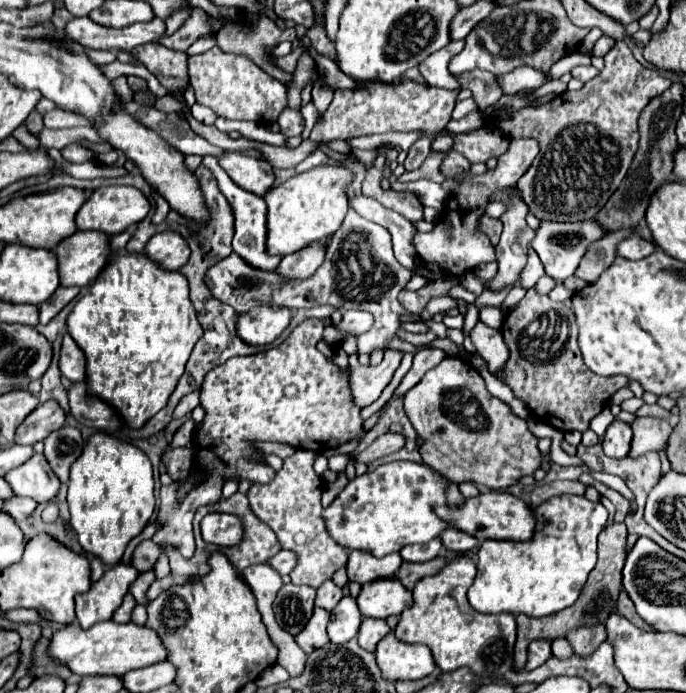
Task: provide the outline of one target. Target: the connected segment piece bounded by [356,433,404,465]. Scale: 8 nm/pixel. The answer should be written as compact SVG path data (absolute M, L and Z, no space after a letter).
M388 433L388 435L378 437L368 449L356 453L356 461L368 465L368 463L372 463L372 461L378 459L378 457L384 457L384 455L388 455L388 453L400 451L402 447L404 447L404 437L402 437L402 435L396 435L396 433L394 433L394 435Z

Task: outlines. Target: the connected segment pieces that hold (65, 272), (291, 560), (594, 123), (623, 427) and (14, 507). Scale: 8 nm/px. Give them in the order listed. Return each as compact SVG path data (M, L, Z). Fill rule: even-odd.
M76 231L58 247L60 283L64 287L86 287L94 283L102 267L110 261L110 235L100 231Z
M280 551L278 555L274 555L272 559L266 561L272 569L276 569L280 573L282 579L286 579L286 575L292 571L292 567L296 565L296 555L292 551Z
M618 41L614 49L604 55L604 69L588 81L580 91L564 91L556 95L550 103L538 107L526 107L520 111L504 113L494 117L496 127L500 127L512 139L536 139L540 153L532 167L518 181L518 191L522 201L528 205L530 213L538 219L548 221L586 221L592 219L610 195L616 191L624 179L632 157L638 149L638 115L654 99L670 87L670 81L660 77L656 69L642 67L624 41Z
M614 421L604 435L602 449L612 459L624 459L630 453L630 441L632 441L632 429L628 423Z
M10 497L10 499L6 499L4 501L4 505L2 505L2 511L6 511L6 515L10 515L12 519L16 519L16 523L18 521L22 521L22 519L26 519L34 509L36 509L36 501L32 501L32 499L26 499L26 497Z

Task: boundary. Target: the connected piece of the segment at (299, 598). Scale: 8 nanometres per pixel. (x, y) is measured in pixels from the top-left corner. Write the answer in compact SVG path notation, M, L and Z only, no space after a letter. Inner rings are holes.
M282 585L276 601L274 601L274 613L278 625L288 631L290 635L298 635L314 611L314 597L316 589L306 585Z

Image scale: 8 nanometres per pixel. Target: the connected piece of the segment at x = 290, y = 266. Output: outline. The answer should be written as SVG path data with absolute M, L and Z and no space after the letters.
M320 245L304 247L304 251L296 251L292 255L286 255L280 261L276 273L284 281L288 281L288 279L308 279L316 273L320 263L324 261L324 253L326 253L326 247L320 247Z

